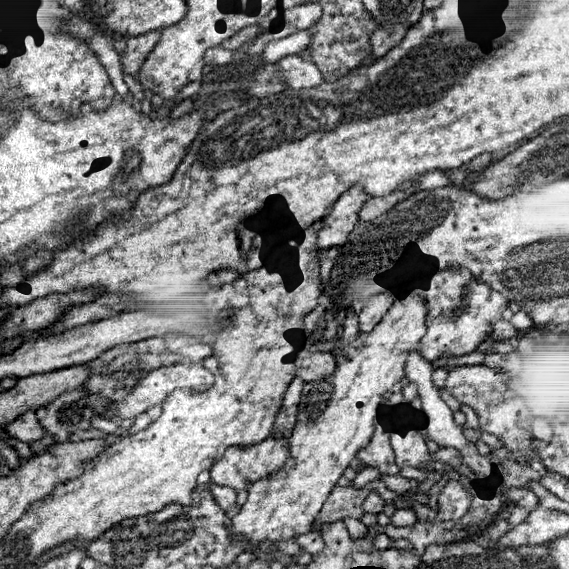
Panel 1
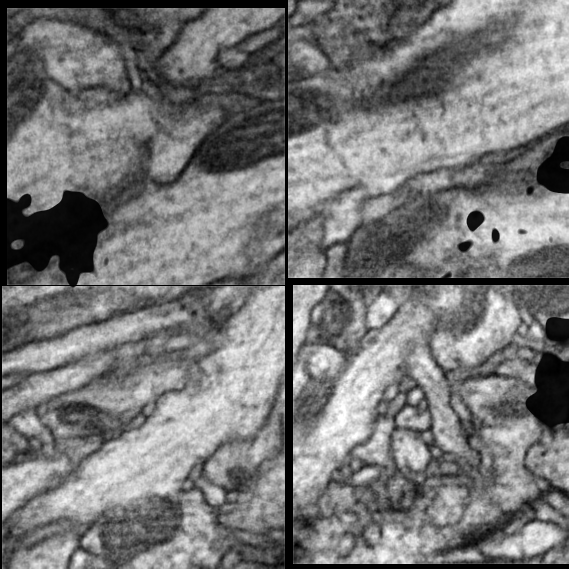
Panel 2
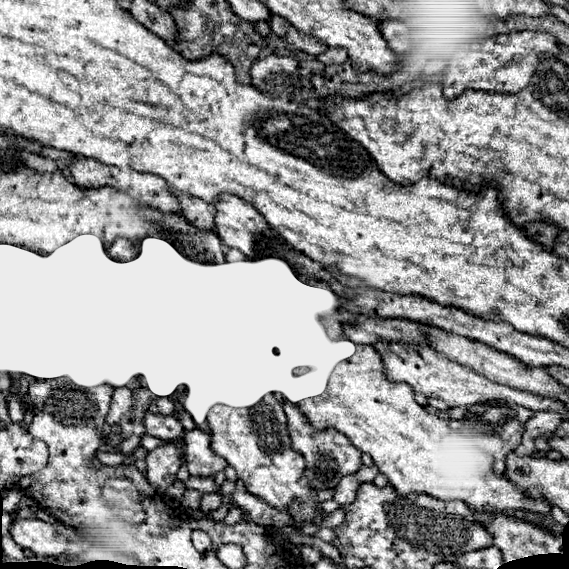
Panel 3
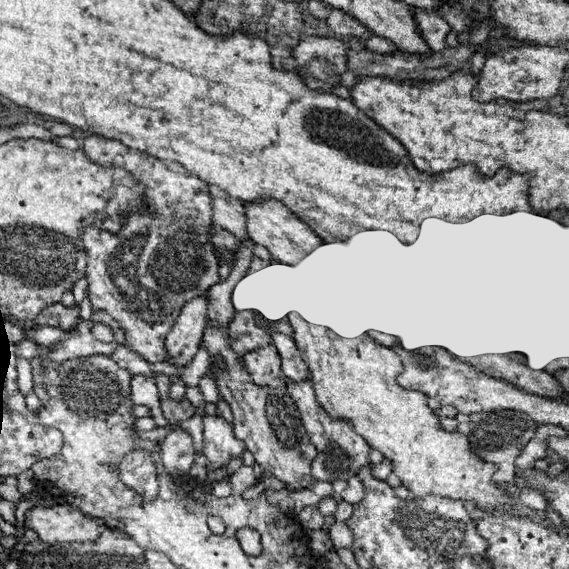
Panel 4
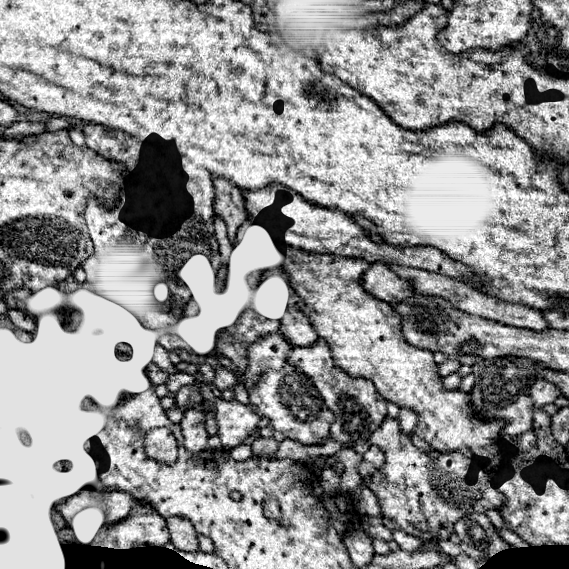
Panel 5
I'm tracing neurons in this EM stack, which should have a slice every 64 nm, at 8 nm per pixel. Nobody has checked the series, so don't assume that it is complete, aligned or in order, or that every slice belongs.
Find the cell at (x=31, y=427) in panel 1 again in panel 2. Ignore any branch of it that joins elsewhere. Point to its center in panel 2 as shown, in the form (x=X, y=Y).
(x=26, y=422)

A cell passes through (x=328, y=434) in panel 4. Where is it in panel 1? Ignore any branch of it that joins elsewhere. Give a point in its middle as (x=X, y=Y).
(x=240, y=467)

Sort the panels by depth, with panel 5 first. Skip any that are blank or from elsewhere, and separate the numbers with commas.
5, 4, 3, 2, 1

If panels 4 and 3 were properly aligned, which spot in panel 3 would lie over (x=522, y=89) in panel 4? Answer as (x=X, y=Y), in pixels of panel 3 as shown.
(x=491, y=78)

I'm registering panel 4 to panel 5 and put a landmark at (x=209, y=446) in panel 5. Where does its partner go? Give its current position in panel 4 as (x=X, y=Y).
(x=192, y=471)

